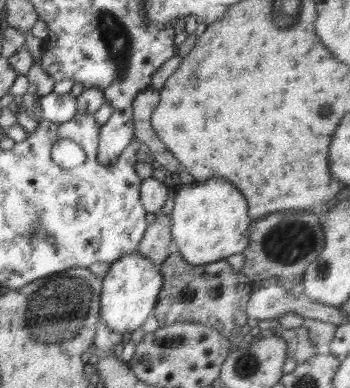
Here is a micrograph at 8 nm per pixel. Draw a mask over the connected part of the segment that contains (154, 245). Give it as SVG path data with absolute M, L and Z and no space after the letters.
M159 213L157 219L149 223L136 251L161 265L173 250L171 216Z

